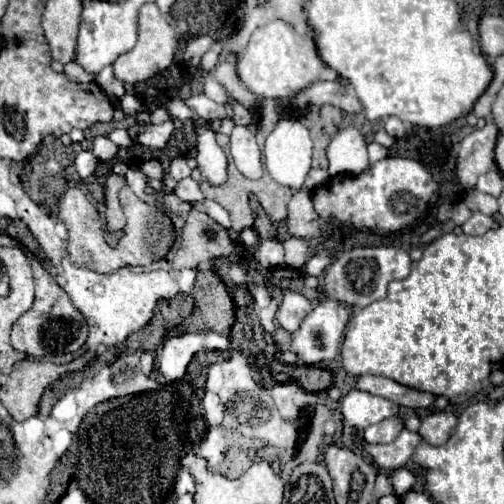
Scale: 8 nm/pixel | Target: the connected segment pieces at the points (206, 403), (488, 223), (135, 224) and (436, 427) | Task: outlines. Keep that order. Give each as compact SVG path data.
M207 392L203 398L203 408L205 408L205 420L209 422L209 426L221 426L223 420L223 404L219 402L219 398L213 392Z
M473 212L473 216L461 226L465 234L471 234L471 236L477 236L477 234L485 234L487 230L493 228L493 218L483 214L483 212Z
M69 186L65 190L65 194L61 196L61 202L59 202L59 220L67 226L67 232L69 232L67 252L69 252L73 264L87 266L91 270L109 274L109 272L119 270L121 266L153 264L153 262L161 260L171 250L171 246L175 242L175 228L173 228L171 218L163 210L137 198L129 186L125 186L121 190L121 206L127 216L125 234L117 242L117 246L109 246L103 238L101 218L97 214L97 208L87 200L85 192L79 186Z
M433 412L423 418L419 436L431 444L431 446L441 446L449 436L453 434L453 428L457 426L457 416L451 412Z

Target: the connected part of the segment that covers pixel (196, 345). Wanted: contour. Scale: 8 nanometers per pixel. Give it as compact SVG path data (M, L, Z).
M201 332L201 334L183 334L183 336L169 338L159 358L159 372L165 376L167 382L183 378L193 354L205 348L218 351L229 350L229 337L217 332Z

